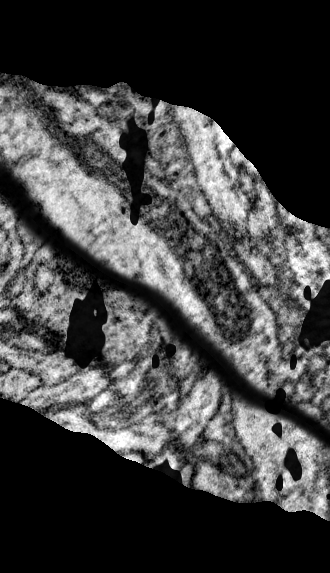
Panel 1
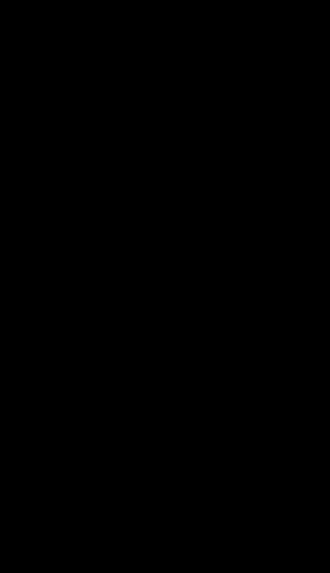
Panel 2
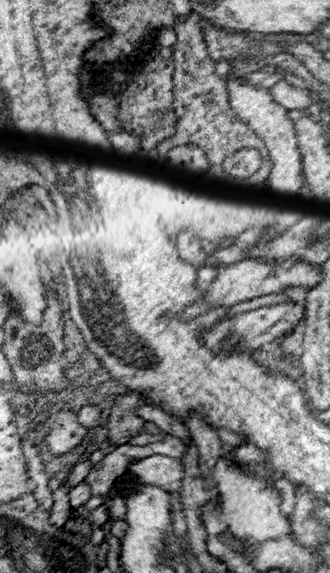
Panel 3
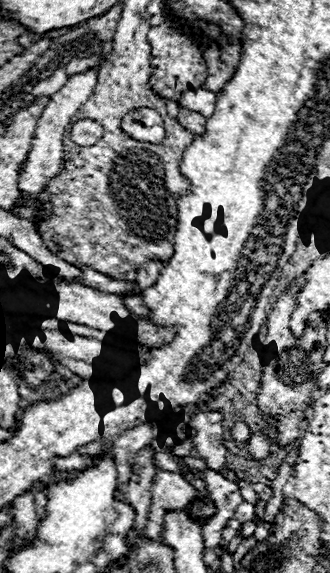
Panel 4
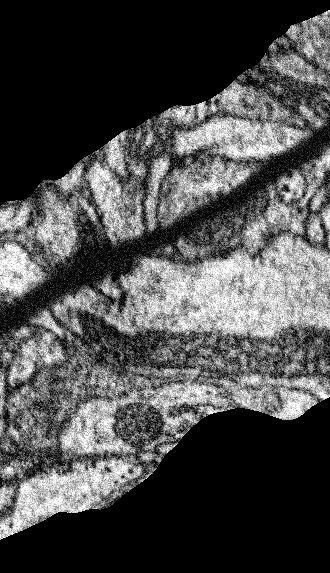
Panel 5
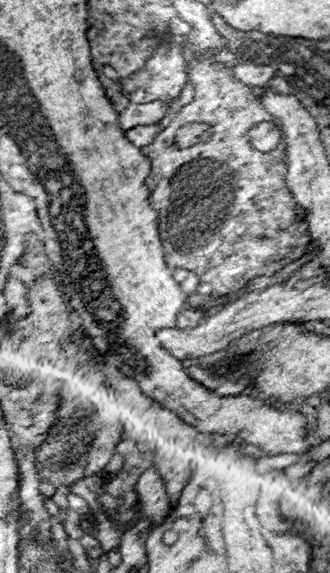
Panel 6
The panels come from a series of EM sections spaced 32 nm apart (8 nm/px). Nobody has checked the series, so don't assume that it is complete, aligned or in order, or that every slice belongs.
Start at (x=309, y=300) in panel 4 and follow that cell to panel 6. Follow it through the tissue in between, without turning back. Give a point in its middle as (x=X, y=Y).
(x=13, y=289)

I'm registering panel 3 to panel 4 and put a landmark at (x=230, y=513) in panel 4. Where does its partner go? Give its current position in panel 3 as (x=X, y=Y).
(x=94, y=493)

